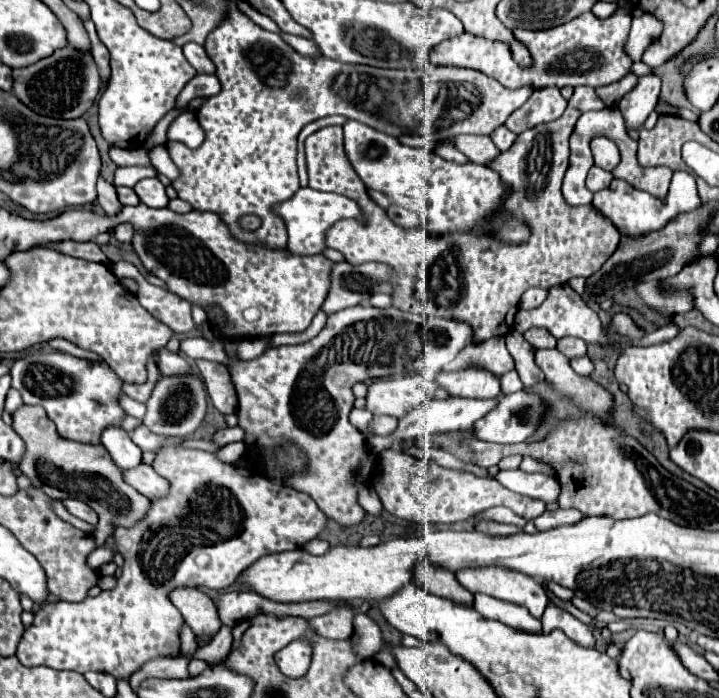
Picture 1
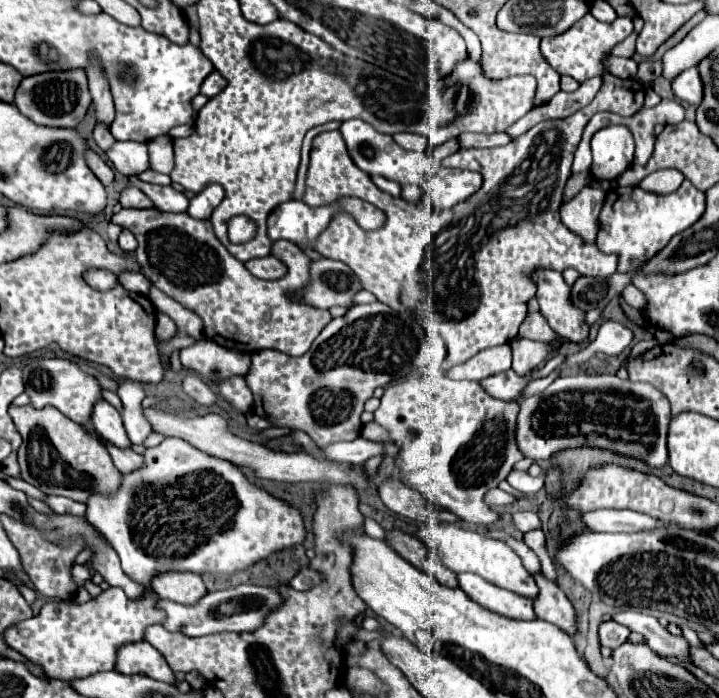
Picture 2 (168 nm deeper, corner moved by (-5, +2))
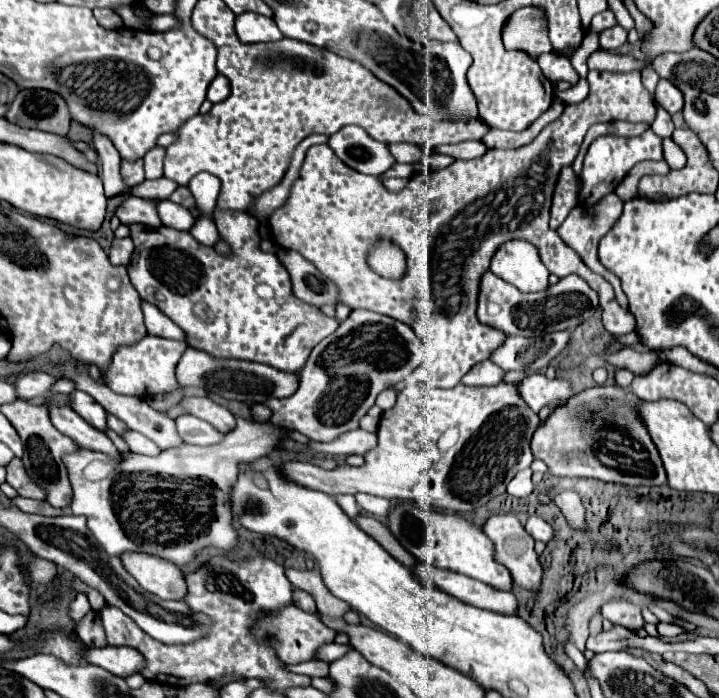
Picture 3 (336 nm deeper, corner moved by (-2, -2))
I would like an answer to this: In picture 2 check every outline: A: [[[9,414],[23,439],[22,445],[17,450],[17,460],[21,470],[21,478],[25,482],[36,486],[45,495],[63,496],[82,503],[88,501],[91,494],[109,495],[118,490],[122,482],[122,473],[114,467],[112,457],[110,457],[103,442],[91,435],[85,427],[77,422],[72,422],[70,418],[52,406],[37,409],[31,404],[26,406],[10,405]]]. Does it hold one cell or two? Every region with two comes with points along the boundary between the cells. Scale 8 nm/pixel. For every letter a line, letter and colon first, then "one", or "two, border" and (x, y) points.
A: one

